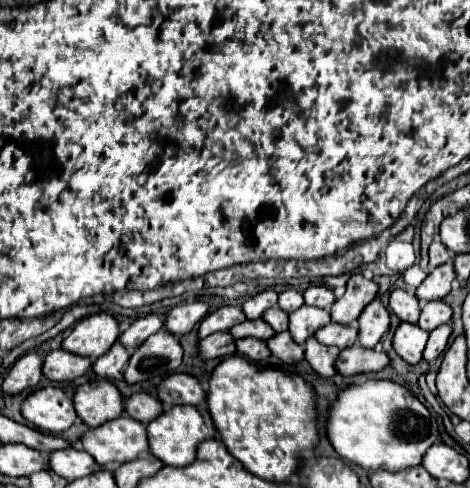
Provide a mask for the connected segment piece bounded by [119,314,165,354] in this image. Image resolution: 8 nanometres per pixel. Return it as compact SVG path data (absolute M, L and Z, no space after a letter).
M149 314L143 318L137 318L119 338L119 342L133 354L151 334L165 328L165 316L161 314Z

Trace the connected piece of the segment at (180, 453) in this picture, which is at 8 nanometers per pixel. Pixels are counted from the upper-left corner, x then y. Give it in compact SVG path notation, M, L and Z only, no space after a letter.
M205 404L199 406L171 406L169 410L161 412L155 420L147 424L147 440L149 450L155 458L163 460L167 466L187 466L195 460L195 450L203 440L215 438L215 426L211 422L209 410Z

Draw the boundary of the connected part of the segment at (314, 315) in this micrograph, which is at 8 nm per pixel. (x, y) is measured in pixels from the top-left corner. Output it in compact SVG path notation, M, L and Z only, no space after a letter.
M301 306L299 310L289 314L289 332L297 344L305 344L319 328L331 322L329 310L321 310L315 306Z

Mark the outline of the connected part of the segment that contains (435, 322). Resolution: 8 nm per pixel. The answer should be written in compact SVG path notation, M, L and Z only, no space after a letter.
M435 300L435 302L427 302L423 304L423 310L421 310L421 318L419 318L419 326L427 332L431 332L433 328L441 326L441 324L447 324L451 322L451 316L453 316L453 310L449 304L445 304L443 300Z

